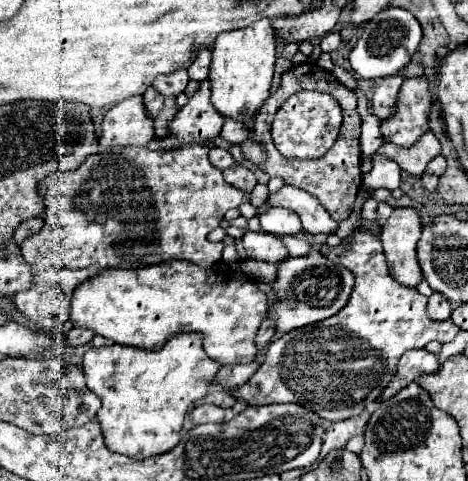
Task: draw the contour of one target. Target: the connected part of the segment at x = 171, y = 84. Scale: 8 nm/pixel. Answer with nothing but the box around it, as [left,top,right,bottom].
[153,70,189,98]

